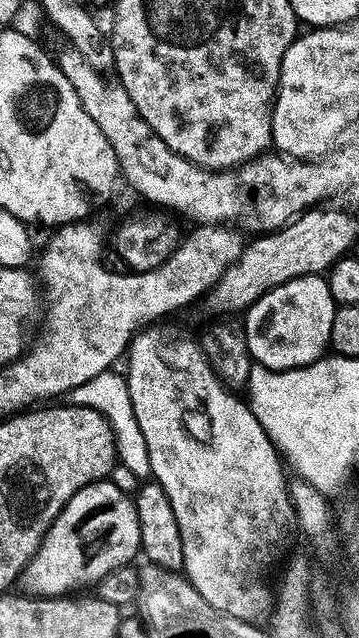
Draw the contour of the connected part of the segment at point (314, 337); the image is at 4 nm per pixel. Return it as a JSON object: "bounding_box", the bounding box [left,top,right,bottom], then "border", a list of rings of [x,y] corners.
{"bounding_box":[245,275,337,373],"border":[[[321,275],[305,276],[267,292],[245,314],[252,360],[260,368],[273,370],[274,373],[315,365],[330,348],[337,309],[327,280]]]}

